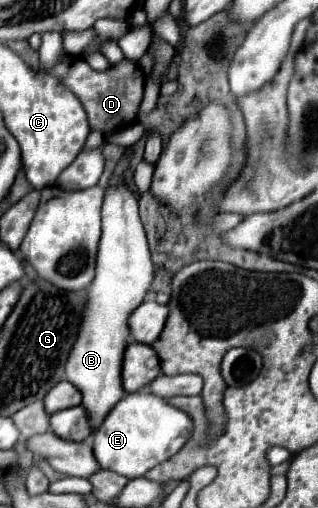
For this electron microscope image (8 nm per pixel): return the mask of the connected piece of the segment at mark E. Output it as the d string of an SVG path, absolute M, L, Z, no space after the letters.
M149 390L125 394L107 414L103 424L93 434L93 452L101 468L109 468L127 478L145 476L157 464L169 460L191 438L193 420L179 408L173 408L165 398Z

